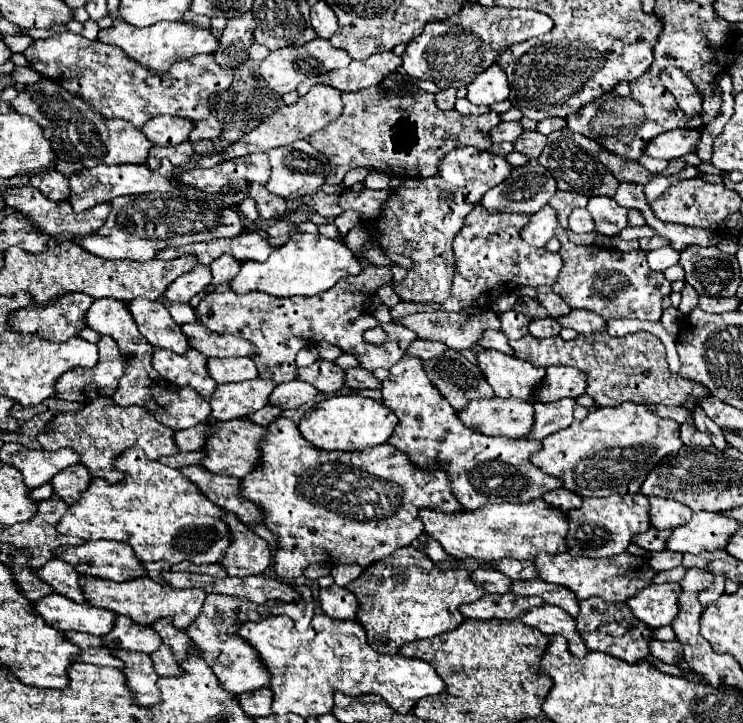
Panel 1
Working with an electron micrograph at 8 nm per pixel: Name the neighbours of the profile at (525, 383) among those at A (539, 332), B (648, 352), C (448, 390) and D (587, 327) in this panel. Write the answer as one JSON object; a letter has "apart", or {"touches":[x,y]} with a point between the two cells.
{"A":"apart","B":{"touches":[527,361]},"C":{"touches":[485,378]},"D":"apart"}

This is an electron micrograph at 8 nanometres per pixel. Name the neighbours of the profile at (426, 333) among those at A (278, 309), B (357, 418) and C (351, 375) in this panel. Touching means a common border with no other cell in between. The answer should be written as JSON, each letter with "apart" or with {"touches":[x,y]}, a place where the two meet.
{"A":{"touches":[408,328]},"B":"apart","C":"apart"}

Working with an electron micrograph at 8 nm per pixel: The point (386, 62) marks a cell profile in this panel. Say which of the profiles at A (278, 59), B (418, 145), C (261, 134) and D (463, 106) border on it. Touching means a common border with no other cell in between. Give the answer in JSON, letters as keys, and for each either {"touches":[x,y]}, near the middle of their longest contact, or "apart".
{"A":{"touches":[323,73]},"B":{"touches":[361,89]},"C":{"touches":[321,84]},"D":"apart"}

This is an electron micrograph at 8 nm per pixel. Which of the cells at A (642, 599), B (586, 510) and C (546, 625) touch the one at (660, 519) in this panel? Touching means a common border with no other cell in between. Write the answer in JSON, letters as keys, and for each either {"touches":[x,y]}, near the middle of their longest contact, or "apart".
{"A":"apart","B":{"touches":[648,512]},"C":"apart"}

